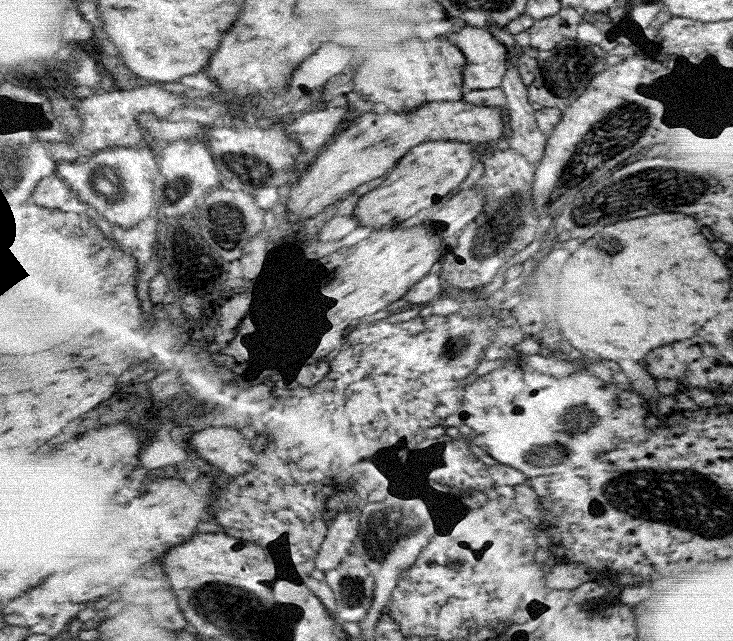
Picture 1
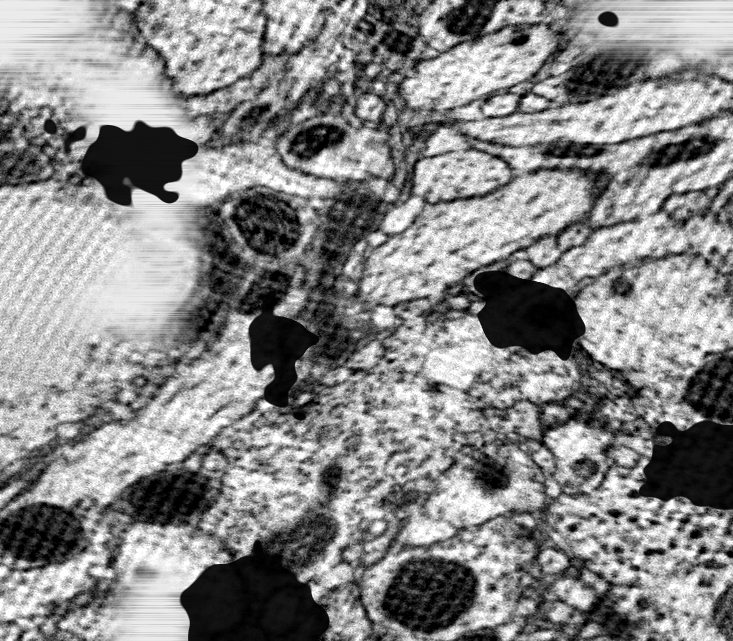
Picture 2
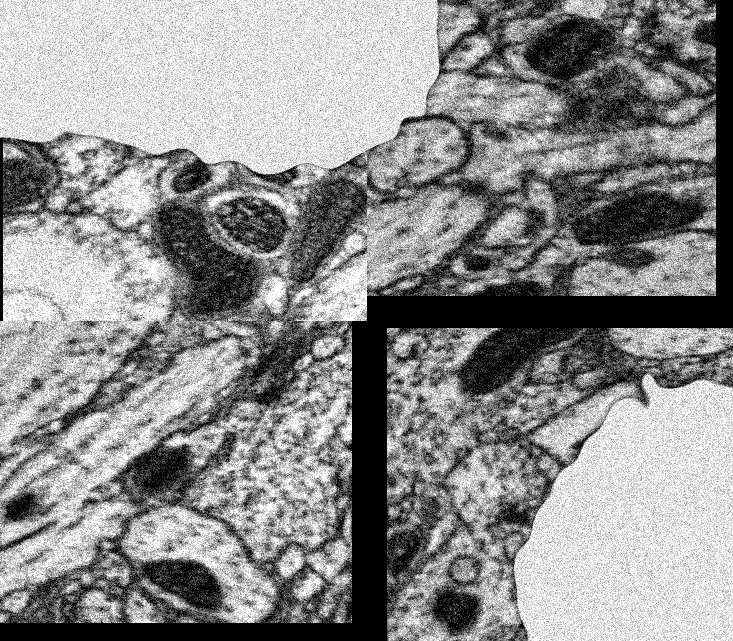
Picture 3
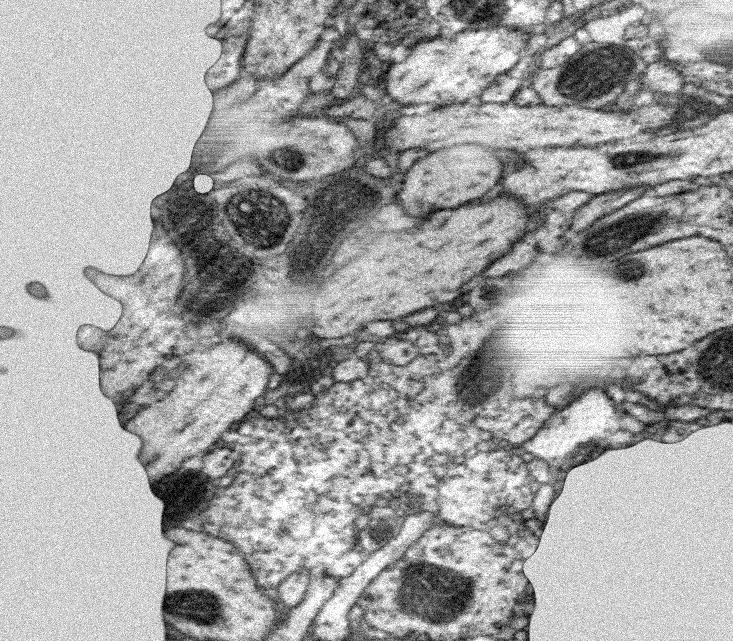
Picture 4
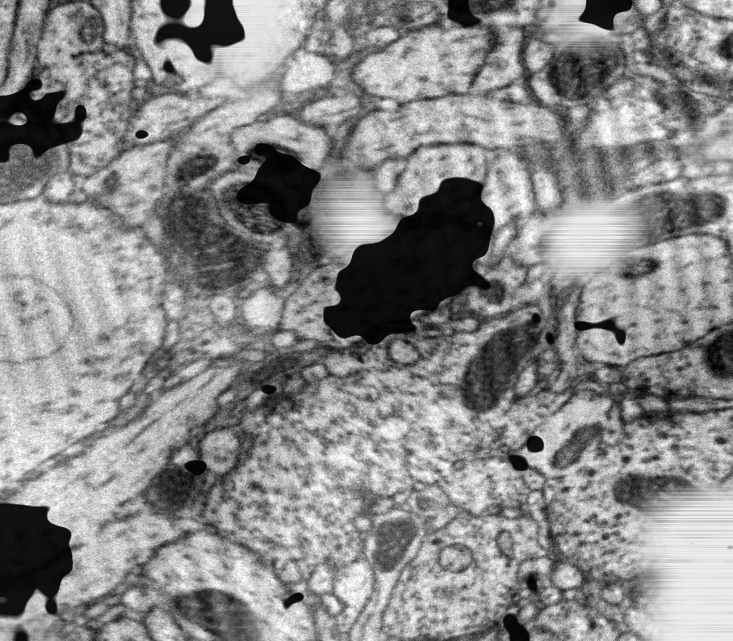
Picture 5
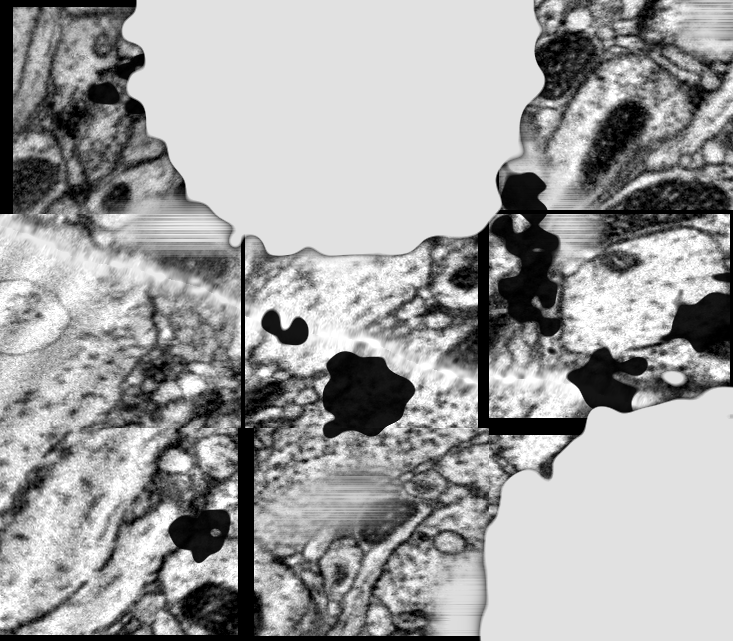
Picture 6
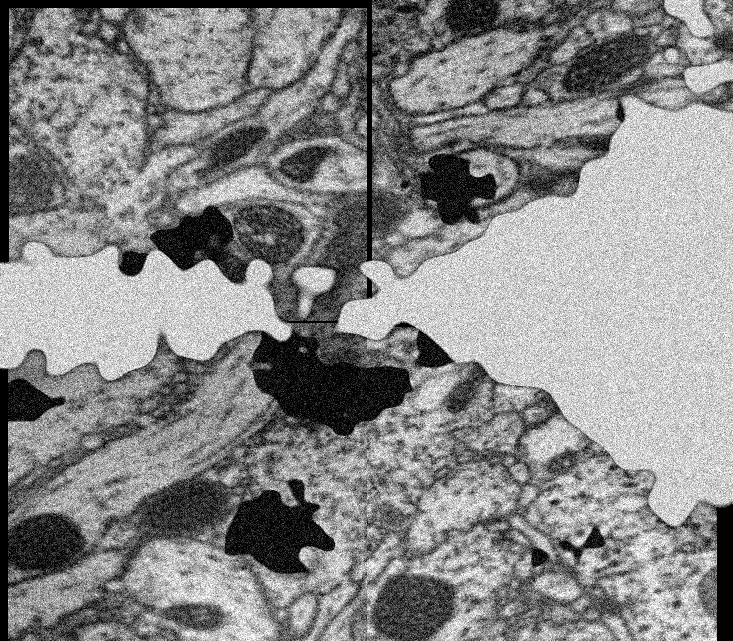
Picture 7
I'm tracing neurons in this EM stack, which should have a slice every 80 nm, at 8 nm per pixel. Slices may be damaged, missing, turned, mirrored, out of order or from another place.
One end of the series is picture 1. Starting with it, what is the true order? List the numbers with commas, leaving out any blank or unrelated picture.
1, 6, 5, 3, 4, 7, 2

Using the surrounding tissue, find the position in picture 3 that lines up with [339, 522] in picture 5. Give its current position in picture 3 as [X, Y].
[313, 499]

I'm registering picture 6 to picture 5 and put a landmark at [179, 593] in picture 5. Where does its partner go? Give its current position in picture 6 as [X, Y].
[179, 596]

